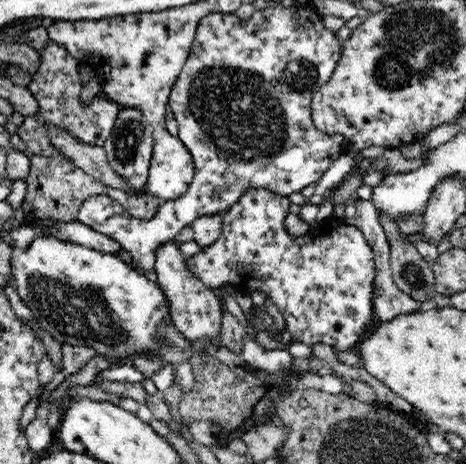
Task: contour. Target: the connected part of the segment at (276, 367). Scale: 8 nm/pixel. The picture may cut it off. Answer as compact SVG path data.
M245 334L243 336L243 348L239 354L248 366L258 370L262 370L267 374L281 379L281 372L291 371L291 364L293 364L293 355L286 349L267 350L261 347L254 336Z

